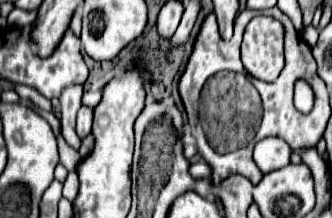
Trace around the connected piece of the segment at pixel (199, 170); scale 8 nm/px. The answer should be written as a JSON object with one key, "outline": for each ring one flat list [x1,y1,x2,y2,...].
{"outline":[[198,161,190,166,190,174,195,179,208,178,212,169,205,161]]}

